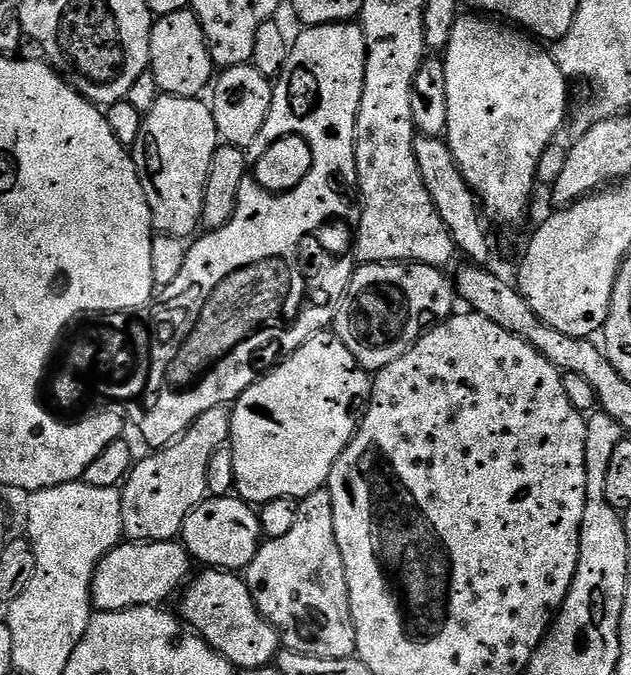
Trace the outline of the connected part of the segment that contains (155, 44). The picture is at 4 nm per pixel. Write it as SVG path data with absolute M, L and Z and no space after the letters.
M190 10L166 14L153 23L150 54L150 70L158 82L161 93L196 98L201 95L200 91L204 87L207 89L213 83L214 65L208 53L208 43L198 18Z

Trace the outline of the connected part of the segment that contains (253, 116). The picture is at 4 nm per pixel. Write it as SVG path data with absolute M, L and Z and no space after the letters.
M251 63L225 68L215 77L210 107L223 143L245 150L251 146L254 138L258 138L258 133L262 131L262 126L266 126L266 118L272 105L273 87L273 81L253 68Z

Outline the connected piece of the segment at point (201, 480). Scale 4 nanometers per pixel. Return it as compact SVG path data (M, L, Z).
M227 407L206 410L180 439L155 449L145 460L137 459L120 494L124 536L132 542L176 540L188 515L208 496L206 466L214 450L229 443L231 434L232 414Z

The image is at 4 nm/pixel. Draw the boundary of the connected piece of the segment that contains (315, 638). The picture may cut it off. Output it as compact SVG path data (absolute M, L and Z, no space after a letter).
M327 487L299 501L290 534L261 543L254 562L246 570L246 583L258 610L275 626L281 637L292 639L290 648L320 659L350 659L356 656L356 627L352 621L346 570L334 534L334 502Z

